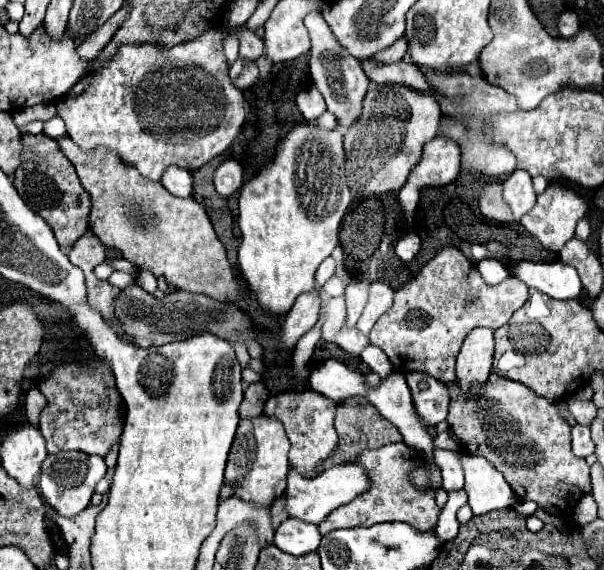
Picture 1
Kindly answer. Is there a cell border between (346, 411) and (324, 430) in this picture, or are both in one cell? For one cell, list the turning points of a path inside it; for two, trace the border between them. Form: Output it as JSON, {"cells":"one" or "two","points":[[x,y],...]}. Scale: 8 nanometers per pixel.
{"cells":"two","points":[[325,469],[323,464],[327,460],[331,460],[339,445],[339,437],[334,427],[337,404]]}

